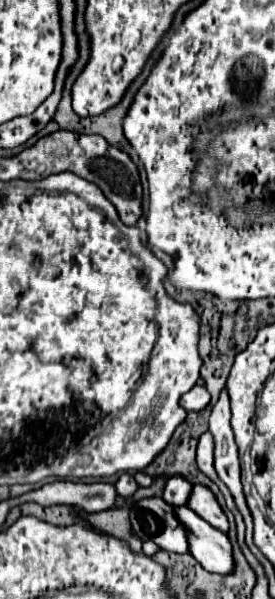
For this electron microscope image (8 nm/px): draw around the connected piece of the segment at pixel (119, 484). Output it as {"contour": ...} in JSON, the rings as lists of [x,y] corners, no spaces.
{"contour":[[[121,474],[119,480],[115,482],[115,488],[117,488],[117,494],[129,498],[137,490],[137,482],[135,482],[135,478],[131,474]]]}

